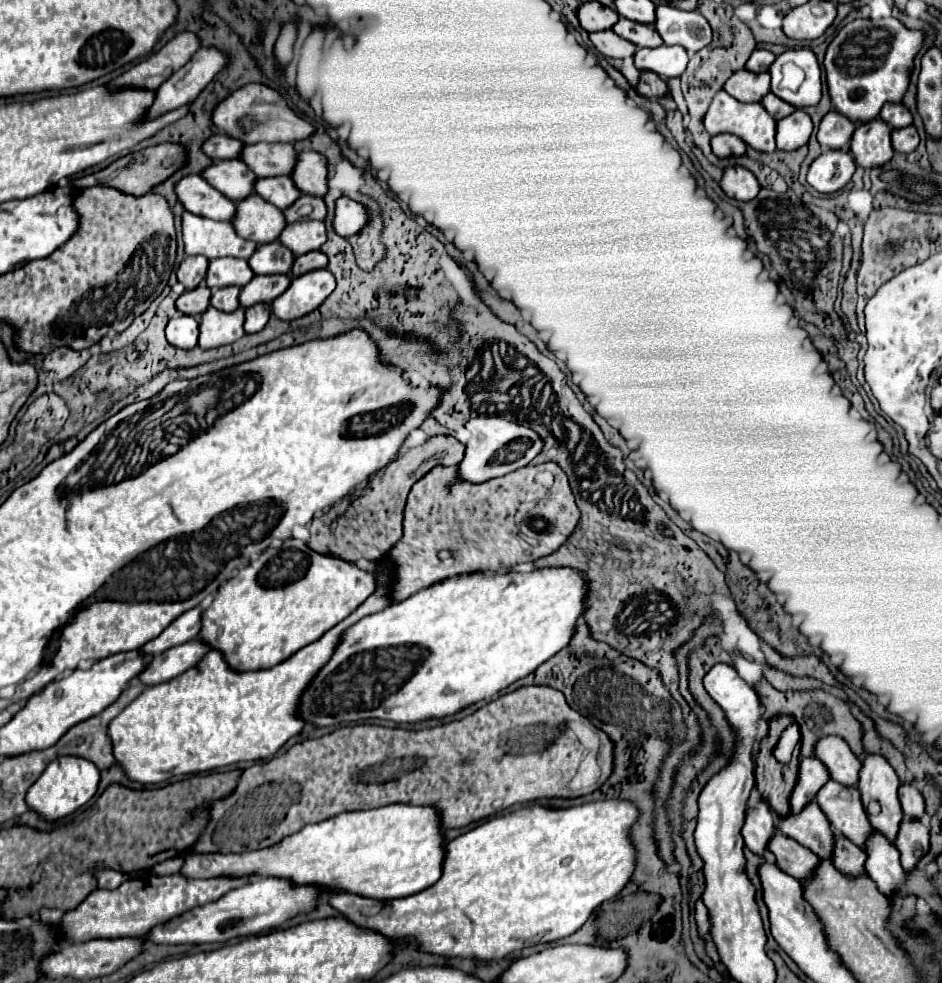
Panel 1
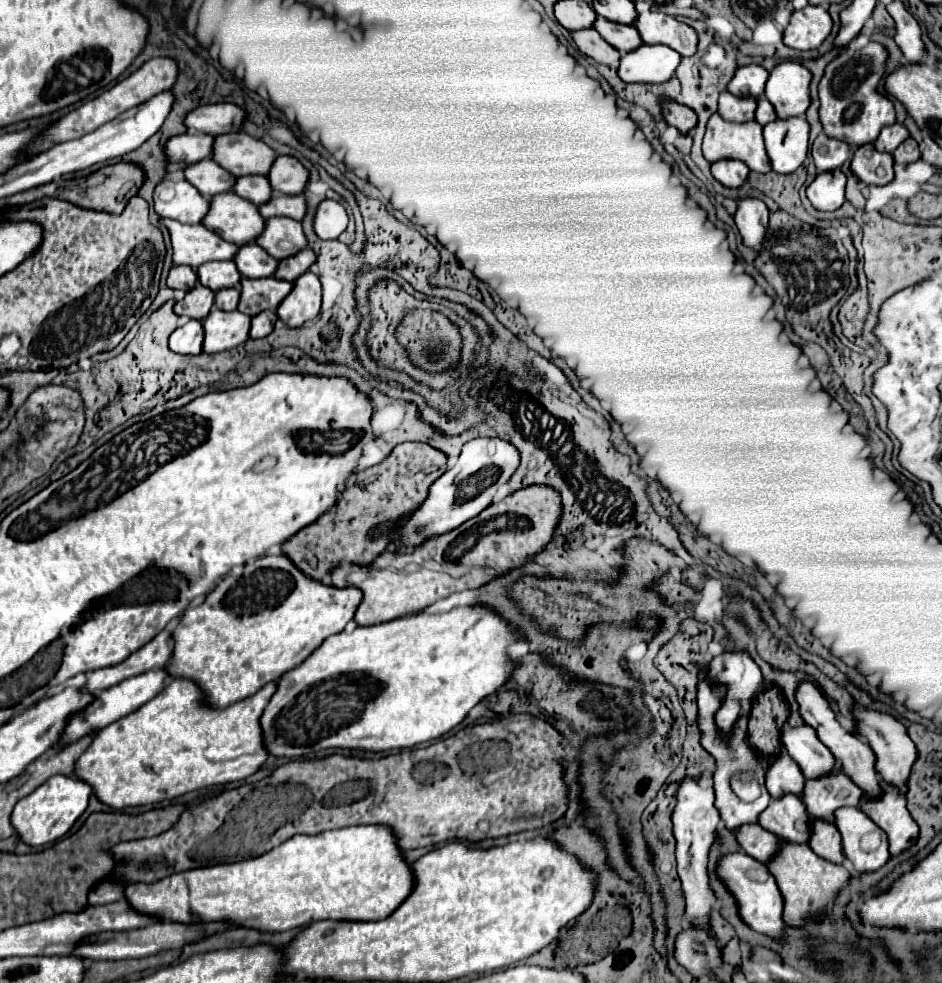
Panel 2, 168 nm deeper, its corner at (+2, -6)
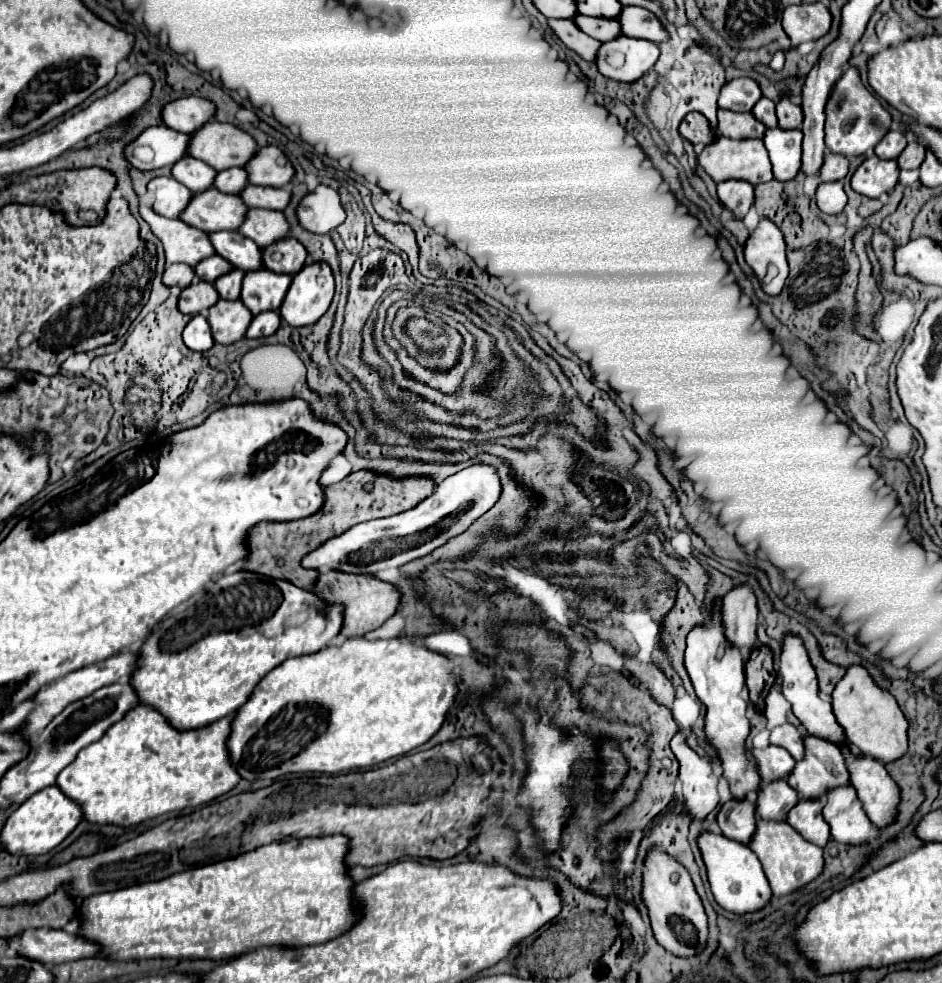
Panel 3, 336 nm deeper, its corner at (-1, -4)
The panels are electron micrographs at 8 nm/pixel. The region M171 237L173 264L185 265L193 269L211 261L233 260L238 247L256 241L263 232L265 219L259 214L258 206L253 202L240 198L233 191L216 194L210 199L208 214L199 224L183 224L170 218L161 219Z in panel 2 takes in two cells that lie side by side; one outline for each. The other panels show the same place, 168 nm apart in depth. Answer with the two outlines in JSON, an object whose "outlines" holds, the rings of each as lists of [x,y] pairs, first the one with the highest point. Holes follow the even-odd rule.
{"outlines":[[[[229,191],[216,194],[216,197],[210,199],[208,214],[205,214],[203,223],[214,234],[239,247],[260,237],[265,219],[253,202]]],[[[170,218],[161,219],[171,237],[173,264],[185,265],[193,269],[211,261],[233,260],[238,247],[226,242],[212,230],[205,228],[204,223],[183,224]]]]}

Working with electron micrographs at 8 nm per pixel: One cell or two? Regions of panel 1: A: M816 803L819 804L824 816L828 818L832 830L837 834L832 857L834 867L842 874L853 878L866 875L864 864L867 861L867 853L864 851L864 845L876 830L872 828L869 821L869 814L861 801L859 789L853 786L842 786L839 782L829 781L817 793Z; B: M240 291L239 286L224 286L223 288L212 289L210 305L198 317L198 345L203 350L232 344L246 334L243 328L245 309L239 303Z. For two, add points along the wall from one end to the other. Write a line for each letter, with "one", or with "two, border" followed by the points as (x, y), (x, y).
A: two, border (837, 836), (846, 836), (863, 849)
B: two, border (209, 305), (222, 311), (241, 308)

